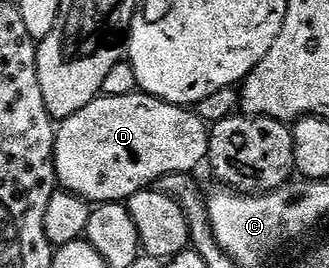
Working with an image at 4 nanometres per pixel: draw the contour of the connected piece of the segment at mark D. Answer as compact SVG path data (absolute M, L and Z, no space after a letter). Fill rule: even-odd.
M135 92L128 96L112 96L111 98L99 96L92 100L92 104L80 108L80 112L61 119L60 125L57 127L54 135L54 177L57 185L61 187L65 193L74 194L87 204L101 204L103 202L125 203L136 192L151 189L154 182L160 180L161 177L168 176L169 174L190 174L196 171L194 169L196 169L198 165L203 165L203 163L206 162L206 153L208 152L209 143L210 132L207 124L202 122L201 119L189 109L172 106L168 102L161 102L161 100L154 98L151 94L143 94L141 92Z

